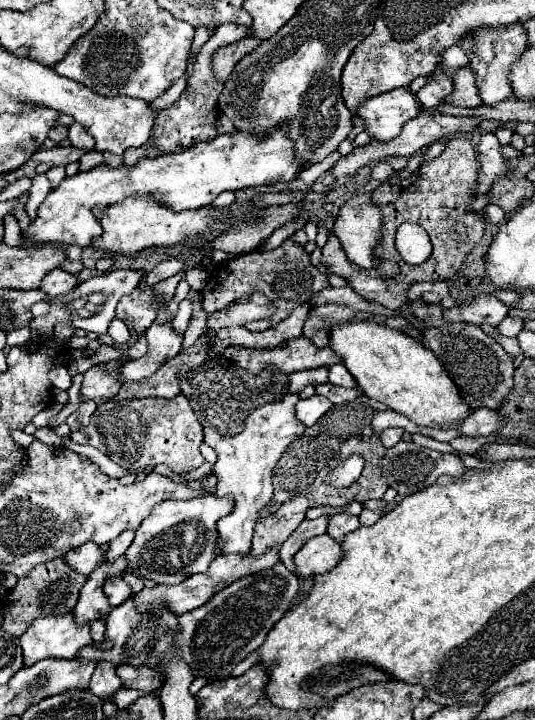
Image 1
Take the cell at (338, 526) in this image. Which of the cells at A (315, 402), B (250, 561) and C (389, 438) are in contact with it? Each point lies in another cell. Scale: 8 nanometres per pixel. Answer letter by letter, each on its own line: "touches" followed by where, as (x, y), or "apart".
A: apart
B: apart
C: apart

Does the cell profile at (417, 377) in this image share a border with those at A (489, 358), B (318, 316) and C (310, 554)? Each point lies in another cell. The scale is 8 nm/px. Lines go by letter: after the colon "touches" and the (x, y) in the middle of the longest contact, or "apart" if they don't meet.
A: touches (446, 373)
B: touches (333, 326)
C: apart

